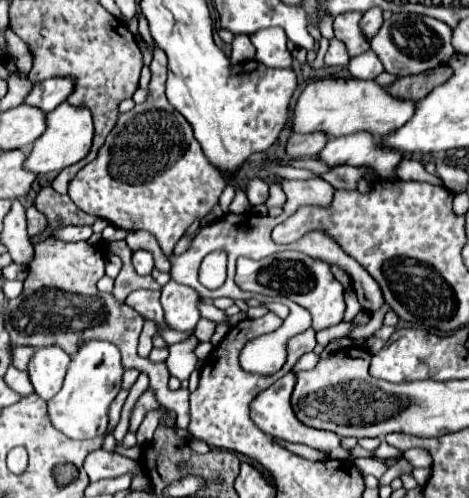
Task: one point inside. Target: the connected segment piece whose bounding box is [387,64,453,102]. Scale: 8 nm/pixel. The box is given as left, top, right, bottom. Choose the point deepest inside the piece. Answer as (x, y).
(416, 87)

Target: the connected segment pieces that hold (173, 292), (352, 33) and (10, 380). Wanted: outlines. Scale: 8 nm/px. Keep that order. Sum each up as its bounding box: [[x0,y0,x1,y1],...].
[[161,280,201,330],[333,12,369,58],[5,366,33,394]]

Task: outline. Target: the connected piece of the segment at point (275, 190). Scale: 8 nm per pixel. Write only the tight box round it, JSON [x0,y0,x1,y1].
[265,184,285,208]

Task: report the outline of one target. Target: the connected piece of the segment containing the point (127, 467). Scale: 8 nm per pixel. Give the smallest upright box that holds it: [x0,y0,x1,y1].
[85,450,139,482]

